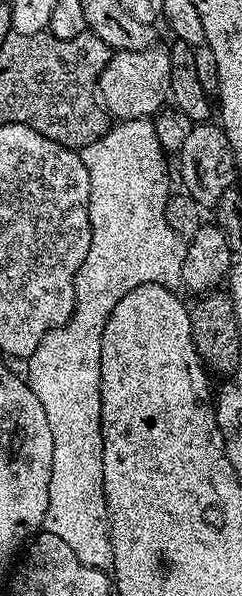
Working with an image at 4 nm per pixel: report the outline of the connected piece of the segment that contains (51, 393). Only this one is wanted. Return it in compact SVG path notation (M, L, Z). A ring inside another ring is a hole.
M130 118L118 121L116 124L110 125L108 132L103 137L91 144L87 144L79 153L83 164L87 168L90 184L91 248L87 252L87 260L83 260L83 264L75 276L77 302L73 305L73 315L65 321L65 325L57 326L51 332L47 332L47 336L43 336L39 348L35 348L35 352L27 359L27 366L29 366L27 381L31 392L35 392L35 396L39 396L39 404L43 404L43 412L47 416L47 425L51 428L51 444L53 445L51 448L51 488L47 496L44 533L59 536L59 540L65 541L71 547L71 552L75 552L75 556L79 556L79 560L83 564L87 564L96 570L109 572L113 569L113 549L109 539L109 513L107 512L107 500L105 499L105 489L103 488L103 432L101 431L101 345L103 344L103 328L107 324L115 304L119 304L119 300L123 300L123 296L127 296L127 292L131 292L143 284L159 284L174 292L182 289L181 277L183 276L187 242L186 239L179 237L175 232L171 232L171 224L167 224L165 209L171 193L169 166L165 163L167 152L159 144L157 123L153 118Z

